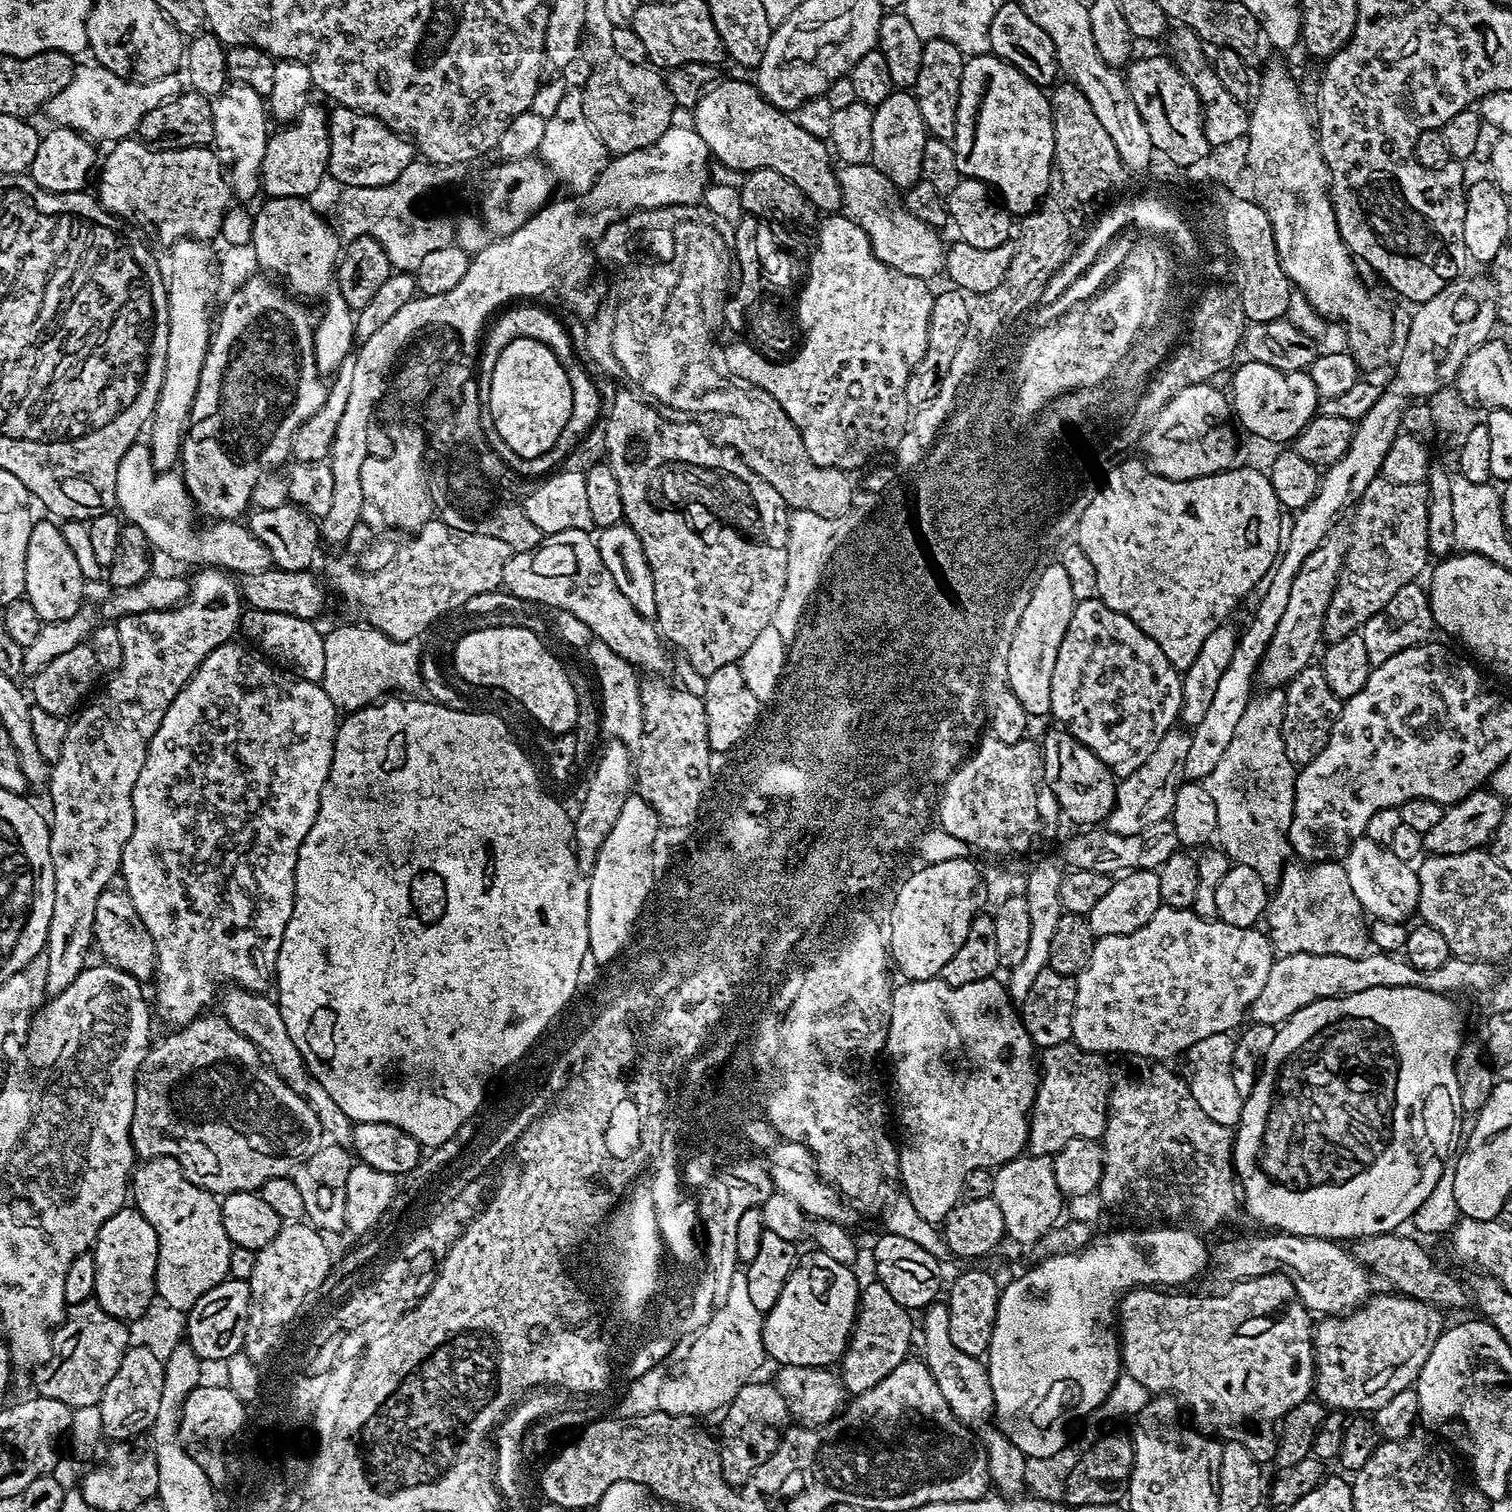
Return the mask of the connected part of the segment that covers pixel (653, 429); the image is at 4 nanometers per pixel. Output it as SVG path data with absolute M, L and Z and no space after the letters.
M623 390L612 400L612 409L607 409L606 423L606 463L614 470L614 478L618 478L618 490L622 494L622 510L624 520L638 534L638 542L642 542L642 554L646 554L646 562L650 566L650 574L654 578L654 606L656 615L654 623L663 639L672 644L688 659L688 664L700 675L706 678L714 674L721 666L730 666L739 662L750 650L754 638L762 634L762 630L770 627L774 610L778 610L778 602L782 599L782 590L786 585L787 550L788 544L788 513L784 496L766 482L750 466L746 466L743 456L733 448L717 444L715 439L698 424L683 420L667 420L662 413L656 411L651 404L640 399L635 392Z

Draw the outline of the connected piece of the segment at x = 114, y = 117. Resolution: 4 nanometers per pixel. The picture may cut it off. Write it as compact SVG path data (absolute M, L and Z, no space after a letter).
M95 62L81 63L74 78L70 78L70 86L66 86L62 94L50 98L46 113L53 125L73 128L93 142L126 140L139 129L142 118L150 114L150 110L180 95L182 85L178 77L173 74L161 80L139 84L136 80L124 80Z

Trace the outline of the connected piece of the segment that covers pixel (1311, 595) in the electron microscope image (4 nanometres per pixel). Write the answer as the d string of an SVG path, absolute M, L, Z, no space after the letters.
M1329 538L1322 546L1318 546L1318 550L1314 550L1314 554L1310 554L1310 558L1306 558L1306 562L1302 562L1302 570L1294 578L1294 586L1290 586L1290 602L1278 621L1278 628L1274 630L1274 638L1270 638L1270 642L1266 646L1264 657L1260 659L1258 680L1259 683L1260 681L1264 683L1262 685L1265 689L1283 689L1303 668L1309 667L1313 663L1312 655L1315 654L1316 647L1318 647L1318 652L1322 644L1324 615L1330 606L1332 592L1336 589L1336 579L1340 577L1340 569L1344 566L1345 551L1345 545L1341 541L1339 544L1336 538Z

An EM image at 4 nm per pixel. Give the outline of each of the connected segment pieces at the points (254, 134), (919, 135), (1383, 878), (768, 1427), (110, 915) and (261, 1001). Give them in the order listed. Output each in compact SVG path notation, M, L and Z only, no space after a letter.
M232 82L213 99L212 113L215 134L213 145L218 157L228 165L229 187L233 197L237 201L248 202L244 200L250 200L256 194L258 196L262 190L261 168L270 135L265 97L251 90L250 86Z
M893 90L886 102L874 108L874 150L870 163L886 174L897 189L907 190L922 178L922 152L929 135L922 122L922 110L918 110L915 95L908 90Z
M1367 838L1353 840L1348 852L1342 857L1346 870L1346 878L1350 878L1350 890L1354 890L1354 898L1364 907L1369 917L1377 920L1407 921L1407 916L1415 917L1420 906L1420 891L1418 890L1418 874L1413 865L1408 865L1391 847L1379 844Z
M756 1383L743 1384L722 1412L724 1421L720 1424L720 1436L718 1432L720 1469L724 1481L733 1486L747 1482L758 1466L772 1456L782 1435L780 1420L789 1419L788 1407L780 1391L771 1383Z
M109 887L98 898L98 906L94 906L94 926L92 938L95 947L100 947L103 963L130 974L141 982L151 981L156 974L156 947L154 938L150 938L150 930L146 930L146 922L138 918L138 910L134 910L134 902L130 902L127 891L119 887Z
M235 986L225 988L228 989L225 992L223 989L218 1000L218 1005L220 1004L221 1008L219 1011L224 1020L230 1022L230 1026L234 1026L234 1030L238 1030L238 1034L242 1034L250 1042L254 1042L254 1046L260 1051L261 1056L279 1073L283 1080L287 1081L290 1088L302 1098L306 1098L306 1102L314 1110L314 1114L318 1114L318 1122L324 1127L327 1139L337 1144L347 1145L352 1138L353 1121L348 1120L346 1114L342 1114L342 1110L338 1110L334 1098L330 1098L330 1094L326 1094L326 1090L322 1090L320 1083L308 1073L298 1046L294 1046L294 1038L290 1038L290 1034L286 1034L286 1022L282 1022L279 1003L271 995L263 992L248 992L244 988Z

